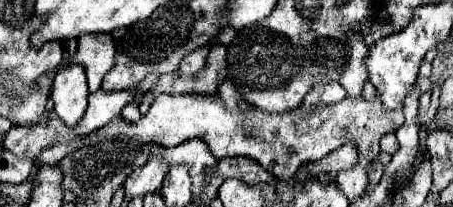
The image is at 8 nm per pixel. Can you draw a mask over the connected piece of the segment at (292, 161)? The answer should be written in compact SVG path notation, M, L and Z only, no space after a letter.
M159 95L149 113L139 119L139 123L127 123L121 117L105 125L103 129L97 129L89 137L95 141L101 139L139 139L143 143L159 143L165 147L177 147L179 143L201 139L207 143L209 151L215 155L215 159L223 157L251 157L257 163L261 163L271 175L283 177L289 173L289 165L301 165L307 161L319 161L325 155L329 155L333 149L337 149L345 135L353 135L357 143L359 153L359 165L369 167L369 163L379 155L379 139L385 133L397 131L405 123L403 109L395 111L383 111L383 105L379 103L379 95L373 101L367 101L365 97L351 99L345 97L343 101L335 105L327 105L321 109L309 109L305 105L285 111L285 113L263 113L255 107L243 107L227 109L221 97L215 95Z

